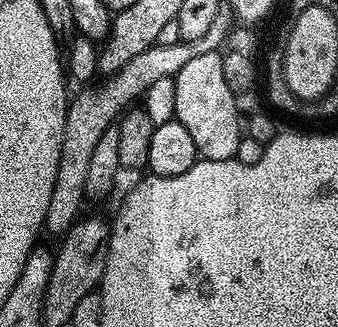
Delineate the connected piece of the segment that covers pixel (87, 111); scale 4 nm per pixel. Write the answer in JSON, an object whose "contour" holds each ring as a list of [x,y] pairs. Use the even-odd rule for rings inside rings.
{"contour":[[[218,31],[197,38],[197,42],[180,40],[178,44],[163,46],[155,44],[149,50],[137,54],[137,58],[129,58],[121,70],[110,73],[104,84],[96,83],[82,89],[80,96],[72,95],[67,106],[65,118],[65,134],[61,142],[61,162],[57,166],[57,182],[53,182],[53,198],[49,198],[49,210],[45,221],[46,231],[66,234],[72,224],[80,219],[79,207],[85,204],[85,173],[89,170],[89,162],[93,159],[93,146],[101,142],[101,134],[109,130],[153,86],[160,78],[169,78],[178,74],[185,62],[197,58],[197,54],[214,52],[220,46]]]}

